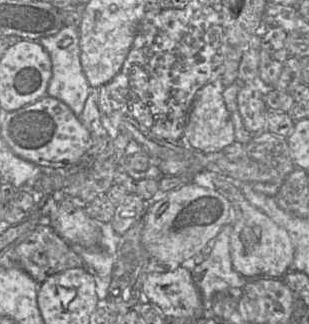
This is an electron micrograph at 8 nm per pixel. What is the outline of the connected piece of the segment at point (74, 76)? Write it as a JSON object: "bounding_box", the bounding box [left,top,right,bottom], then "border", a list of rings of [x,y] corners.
{"bounding_box":[39,25,91,118],"border":[[[64,25],[56,34],[41,38],[39,42],[49,54],[52,63],[52,77],[47,95],[65,103],[80,118],[86,99],[91,92],[91,86],[81,66],[79,29]]]}

